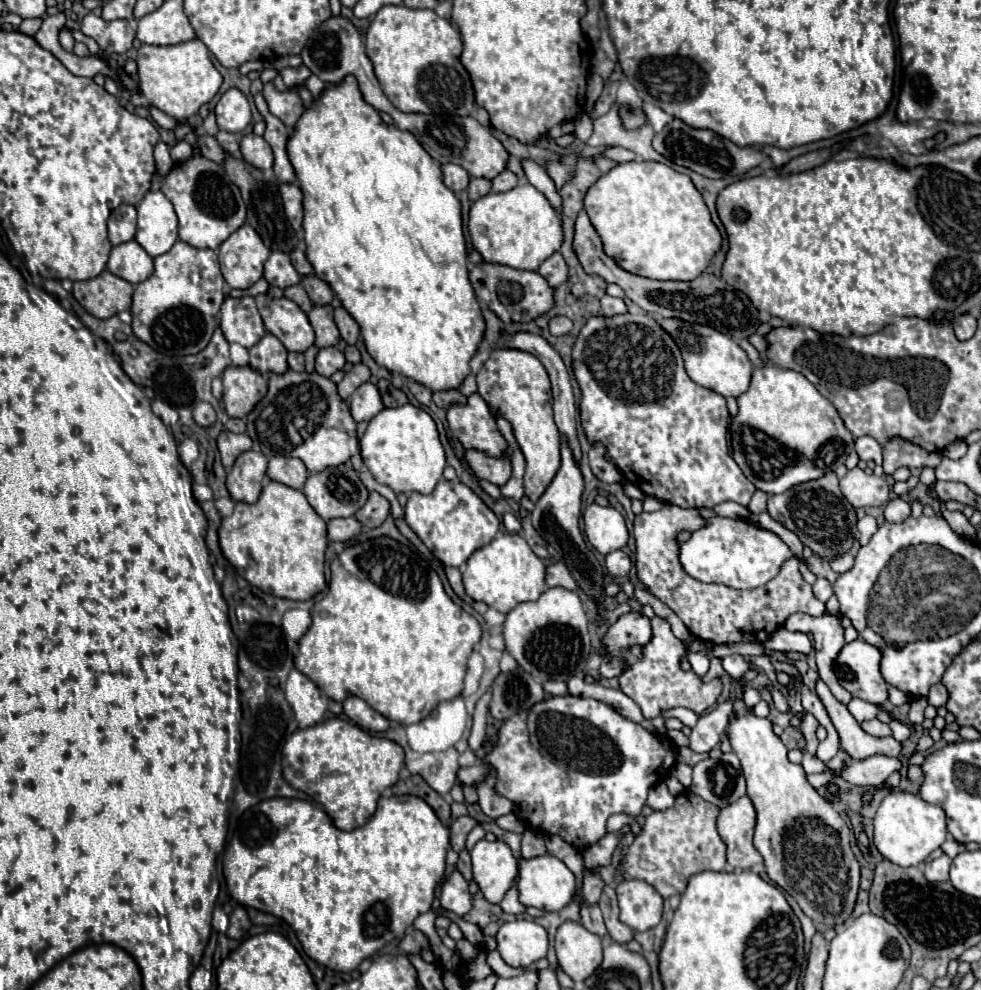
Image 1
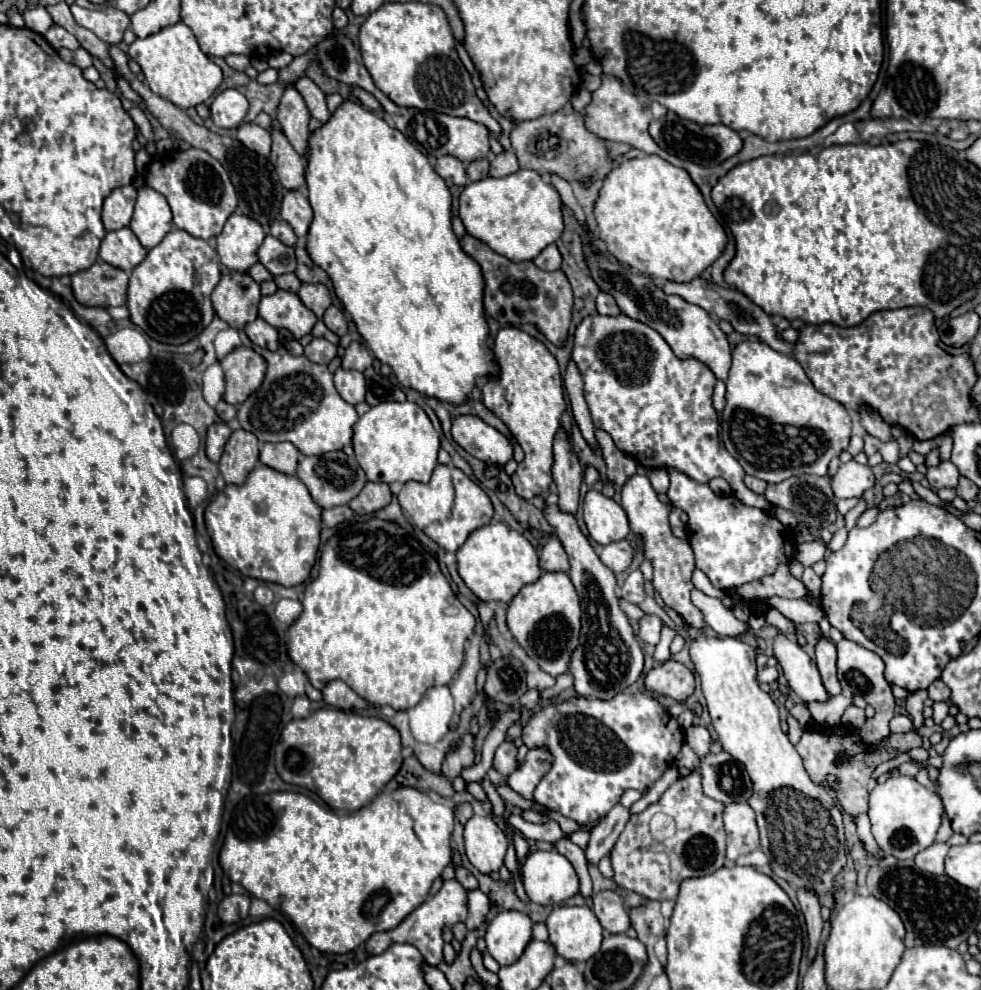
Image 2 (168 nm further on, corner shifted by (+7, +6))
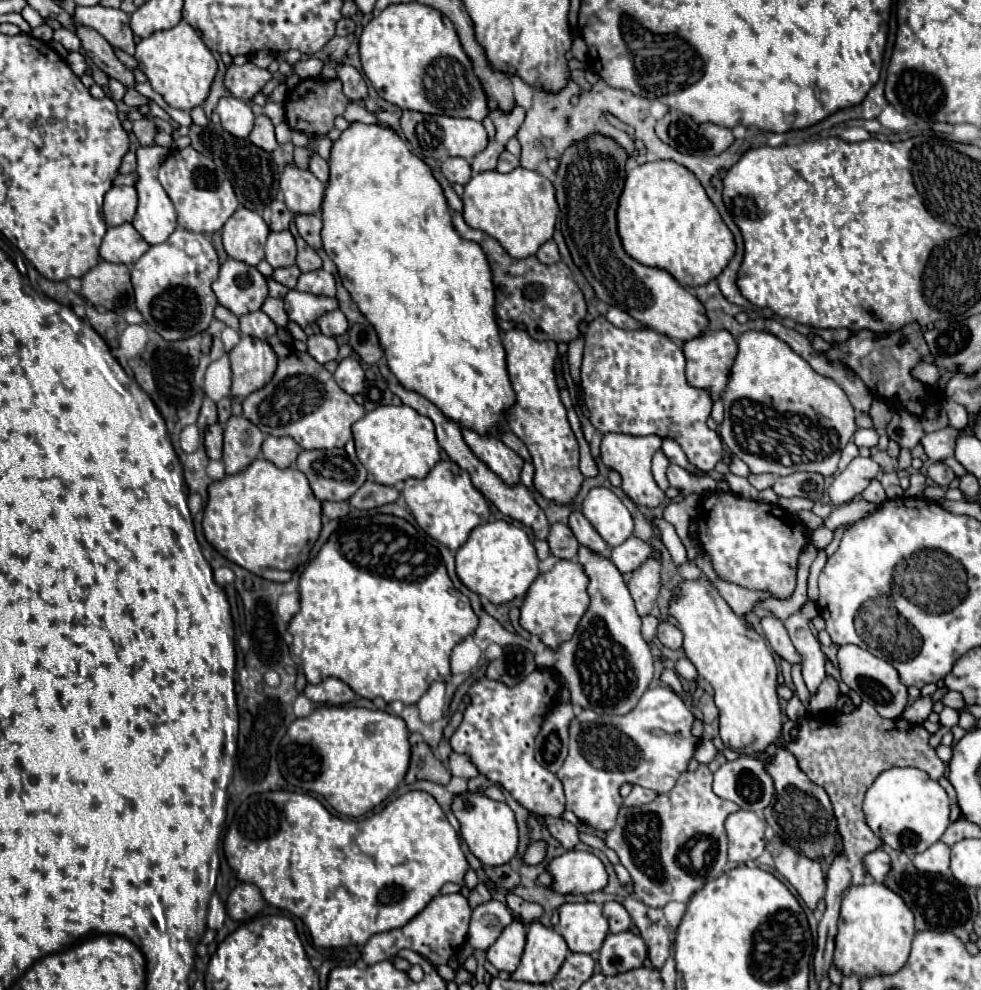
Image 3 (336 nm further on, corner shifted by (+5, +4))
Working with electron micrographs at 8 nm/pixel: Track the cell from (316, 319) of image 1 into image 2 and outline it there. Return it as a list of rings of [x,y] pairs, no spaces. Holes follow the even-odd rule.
[[[302,284],[298,296],[304,302],[304,306],[316,314],[318,320],[324,316],[326,308],[330,306],[330,294],[324,284]]]

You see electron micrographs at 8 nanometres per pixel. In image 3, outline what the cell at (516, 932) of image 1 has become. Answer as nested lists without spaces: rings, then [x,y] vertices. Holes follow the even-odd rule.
[[[514,920],[508,928],[504,928],[500,938],[488,948],[486,952],[488,962],[500,972],[514,972],[520,964],[524,942],[526,942],[526,928]]]

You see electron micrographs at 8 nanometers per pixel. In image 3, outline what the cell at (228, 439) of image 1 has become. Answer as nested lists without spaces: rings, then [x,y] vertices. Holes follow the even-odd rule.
[[[212,424],[204,430],[204,448],[208,458],[220,460],[222,458],[222,426]]]

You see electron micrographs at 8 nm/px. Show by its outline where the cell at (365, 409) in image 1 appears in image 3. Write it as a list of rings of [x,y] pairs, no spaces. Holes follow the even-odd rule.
[[[352,356],[340,360],[336,372],[334,372],[334,380],[338,382],[338,386],[342,390],[346,390],[348,394],[356,396],[362,392],[364,388],[364,370],[360,366],[360,362]]]

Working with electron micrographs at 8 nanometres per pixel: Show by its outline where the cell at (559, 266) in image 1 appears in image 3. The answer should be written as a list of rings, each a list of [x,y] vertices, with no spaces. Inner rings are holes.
[[[554,240],[544,242],[544,244],[538,248],[536,258],[538,258],[540,262],[544,262],[544,264],[554,264],[554,262],[558,262],[558,260],[560,260],[560,254],[558,254],[556,242],[554,242]]]

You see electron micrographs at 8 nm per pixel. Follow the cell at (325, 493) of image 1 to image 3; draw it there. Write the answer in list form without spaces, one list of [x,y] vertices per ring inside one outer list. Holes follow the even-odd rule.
[[[344,448],[334,450],[302,450],[296,462],[298,470],[308,478],[314,494],[318,500],[348,500],[364,482],[366,482],[366,468],[360,460],[350,458]]]

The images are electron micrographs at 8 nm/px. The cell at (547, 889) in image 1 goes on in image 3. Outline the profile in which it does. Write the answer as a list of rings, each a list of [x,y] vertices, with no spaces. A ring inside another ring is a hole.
[[[568,850],[548,864],[554,876],[552,890],[560,894],[590,894],[608,884],[608,872],[602,860],[588,850]]]

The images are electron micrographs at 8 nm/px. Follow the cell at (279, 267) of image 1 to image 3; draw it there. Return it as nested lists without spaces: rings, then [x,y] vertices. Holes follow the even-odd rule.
[[[290,230],[282,232],[270,232],[266,242],[266,260],[272,268],[292,266],[296,262],[296,244]]]

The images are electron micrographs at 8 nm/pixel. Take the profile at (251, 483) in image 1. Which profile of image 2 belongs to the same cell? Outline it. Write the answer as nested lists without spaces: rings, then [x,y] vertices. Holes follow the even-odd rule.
[[[234,430],[230,436],[224,454],[220,458],[220,474],[226,480],[226,484],[242,484],[246,482],[250,470],[258,464],[258,438],[246,430]]]

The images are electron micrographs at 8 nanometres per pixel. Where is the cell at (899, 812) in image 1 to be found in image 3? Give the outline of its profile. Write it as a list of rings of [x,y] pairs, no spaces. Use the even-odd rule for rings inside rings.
[[[892,766],[884,770],[866,790],[864,816],[870,830],[892,850],[902,850],[910,858],[924,852],[942,838],[950,824],[950,804],[946,790],[920,768]]]

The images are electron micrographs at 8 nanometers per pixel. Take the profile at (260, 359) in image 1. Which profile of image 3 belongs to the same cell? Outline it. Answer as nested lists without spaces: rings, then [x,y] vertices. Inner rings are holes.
[[[256,310],[248,316],[240,316],[240,332],[260,340],[270,340],[276,336],[276,324],[262,310]]]

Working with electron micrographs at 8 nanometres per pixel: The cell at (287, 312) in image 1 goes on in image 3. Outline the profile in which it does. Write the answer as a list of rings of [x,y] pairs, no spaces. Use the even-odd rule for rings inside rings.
[[[290,290],[284,298],[284,308],[290,320],[298,322],[302,328],[306,328],[308,324],[316,322],[318,316],[322,316],[328,310],[336,310],[338,308],[338,300],[336,296],[312,296],[306,292],[298,292],[298,290]]]

